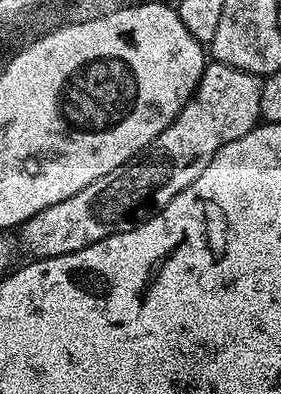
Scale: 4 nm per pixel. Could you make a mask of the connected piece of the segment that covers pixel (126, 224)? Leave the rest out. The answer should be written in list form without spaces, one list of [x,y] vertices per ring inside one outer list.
[[[216,62],[208,63],[195,92],[177,114],[177,118],[173,118],[173,122],[169,122],[169,126],[165,126],[165,130],[161,130],[161,134],[157,134],[153,142],[145,145],[138,156],[109,170],[109,174],[101,174],[97,182],[89,182],[85,190],[77,190],[77,194],[65,198],[65,202],[45,206],[45,210],[33,214],[33,218],[22,224],[17,232],[22,251],[24,248],[31,258],[73,254],[77,250],[85,250],[85,246],[93,246],[93,242],[101,242],[101,238],[109,238],[118,232],[136,228],[150,216],[154,216],[170,200],[177,198],[177,194],[181,194],[185,186],[189,186],[199,177],[201,170],[205,170],[205,166],[213,162],[213,154],[217,154],[219,147],[249,134],[257,127],[260,123],[262,85],[262,79],[253,73]]]

